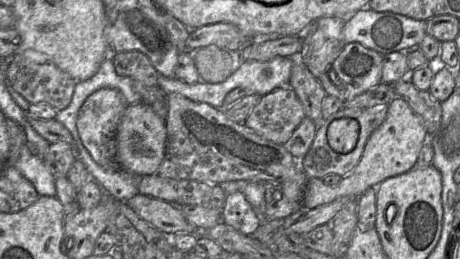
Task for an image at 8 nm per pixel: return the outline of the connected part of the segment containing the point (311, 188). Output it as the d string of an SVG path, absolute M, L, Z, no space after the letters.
M395 97L387 108L384 121L366 141L362 156L354 169L335 186L327 186L321 178L308 178L302 206L316 208L340 197L360 197L369 188L376 188L387 178L403 174L415 167L421 147L428 141L428 133L408 103Z

